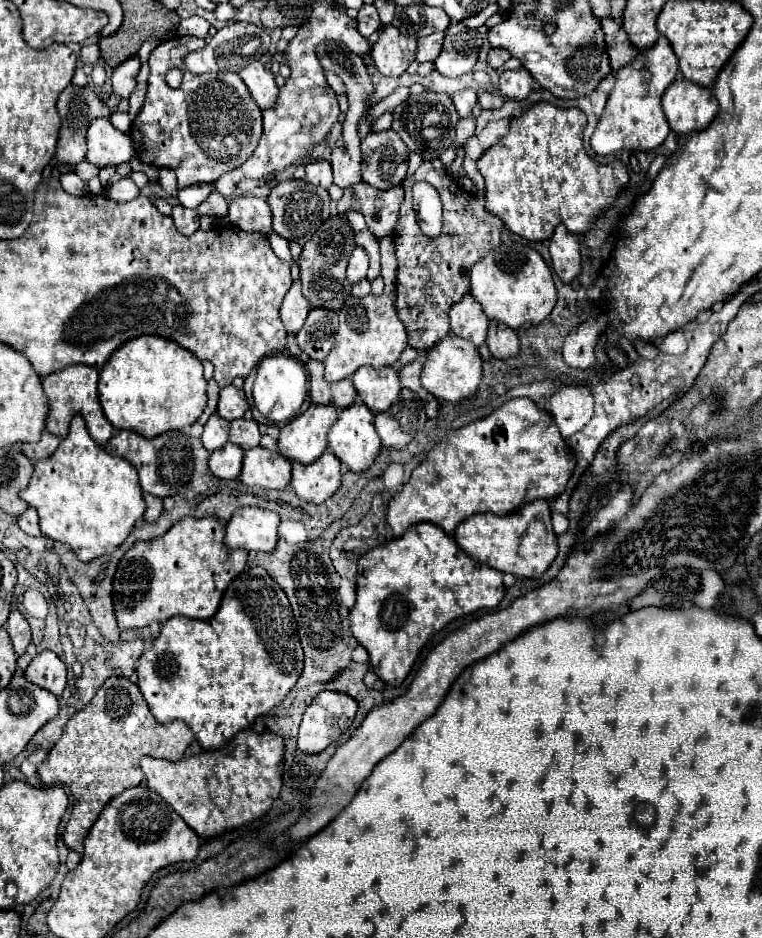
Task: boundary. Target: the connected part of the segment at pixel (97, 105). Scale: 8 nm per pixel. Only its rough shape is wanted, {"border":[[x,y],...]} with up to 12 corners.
{"border":[[89,85],[59,95],[57,159],[85,159],[89,121],[111,111]]}

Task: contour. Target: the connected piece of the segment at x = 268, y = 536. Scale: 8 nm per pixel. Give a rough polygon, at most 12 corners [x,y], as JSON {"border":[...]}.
{"border":[[239,507],[227,523],[225,545],[273,551],[279,515]]}

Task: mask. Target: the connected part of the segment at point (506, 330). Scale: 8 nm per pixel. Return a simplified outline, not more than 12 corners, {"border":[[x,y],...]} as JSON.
{"border":[[491,321],[487,347],[495,359],[515,357],[519,337]]}

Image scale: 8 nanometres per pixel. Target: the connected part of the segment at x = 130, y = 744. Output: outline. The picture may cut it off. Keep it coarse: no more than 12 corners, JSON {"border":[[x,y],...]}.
{"border":[[109,677],[39,765],[77,801],[65,845],[193,731],[157,723],[135,683]]}

